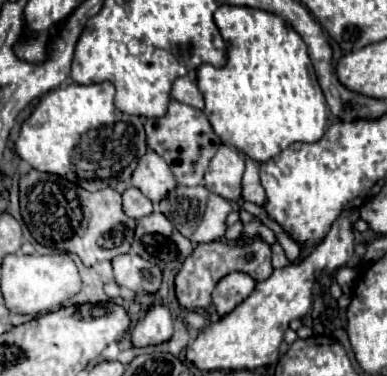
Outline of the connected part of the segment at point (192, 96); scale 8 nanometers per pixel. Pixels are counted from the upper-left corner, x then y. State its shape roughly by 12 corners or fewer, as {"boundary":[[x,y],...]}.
{"boundary":[[191,70],[173,82],[171,96],[193,108],[203,108],[197,74]]}

